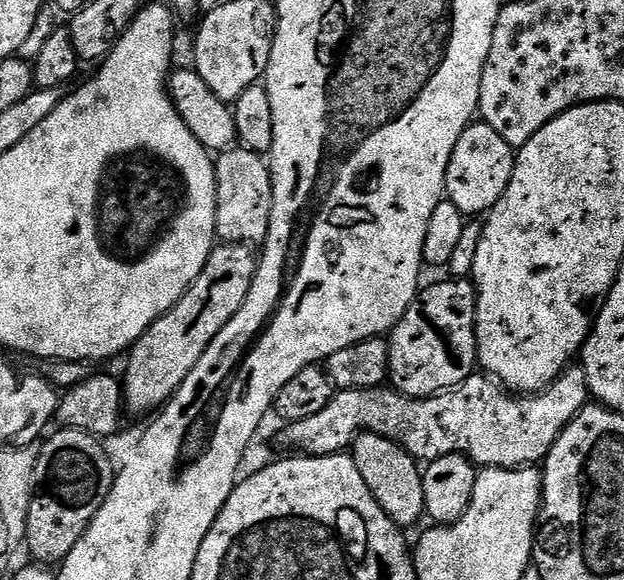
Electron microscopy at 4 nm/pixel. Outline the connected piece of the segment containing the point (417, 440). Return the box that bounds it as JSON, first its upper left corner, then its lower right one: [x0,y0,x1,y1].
[280,366,590,468]

